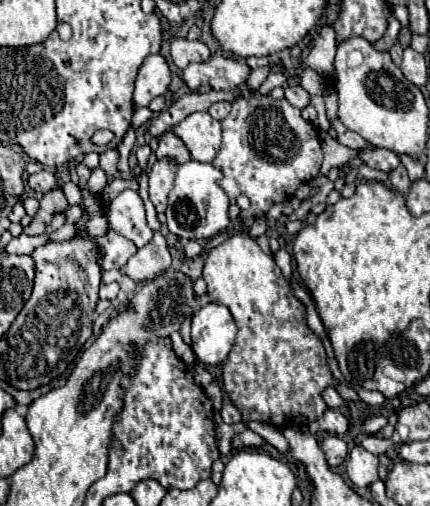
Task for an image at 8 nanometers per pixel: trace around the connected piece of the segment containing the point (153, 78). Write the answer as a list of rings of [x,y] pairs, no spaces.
[[[149,55],[137,75],[135,91],[133,91],[133,103],[135,107],[149,107],[149,103],[167,93],[167,87],[171,83],[171,71],[167,61],[161,55]]]

